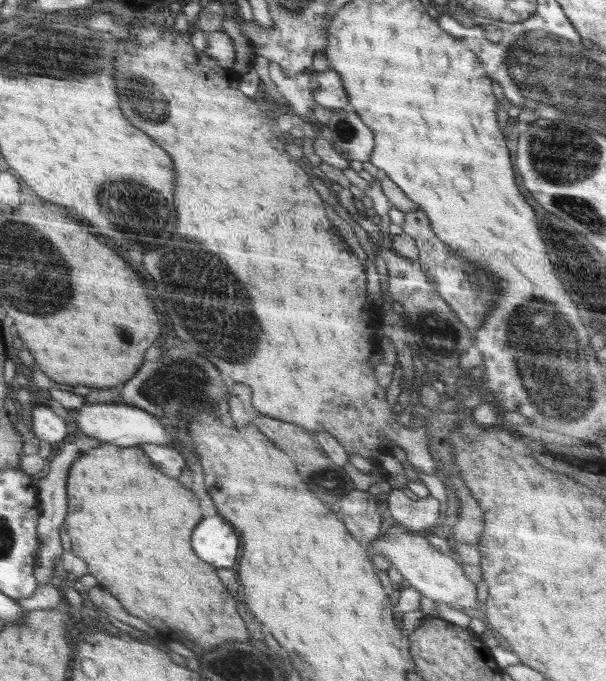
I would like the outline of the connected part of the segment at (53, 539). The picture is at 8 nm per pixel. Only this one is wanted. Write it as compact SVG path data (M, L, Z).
M65 443L64 448L58 451L58 455L50 461L50 470L45 477L38 481L37 500L41 507L40 516L37 524L37 537L39 538L39 549L34 565L34 576L37 584L46 584L55 581L54 566L56 558L60 558L63 548L60 542L60 527L64 524L67 515L67 478L71 464L82 454L76 445Z

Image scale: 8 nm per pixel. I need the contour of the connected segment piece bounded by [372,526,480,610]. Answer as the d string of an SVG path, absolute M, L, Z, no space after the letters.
M387 526L383 528L373 548L386 557L392 567L398 569L410 586L414 587L421 596L432 599L434 602L446 603L455 609L476 608L478 610L478 595L475 584L464 575L462 563L454 556L448 556L437 551L426 540L426 533L388 533Z

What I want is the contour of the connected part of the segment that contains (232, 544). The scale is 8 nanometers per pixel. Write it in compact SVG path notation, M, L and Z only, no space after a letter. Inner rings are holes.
M210 516L192 532L192 548L200 560L216 568L231 568L238 556L240 538L220 516Z

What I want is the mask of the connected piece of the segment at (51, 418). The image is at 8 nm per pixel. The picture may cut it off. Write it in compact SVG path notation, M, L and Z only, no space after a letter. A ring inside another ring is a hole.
M45 404L36 405L31 412L32 427L29 429L39 440L44 442L64 441L68 433L68 426L65 419L59 417Z

